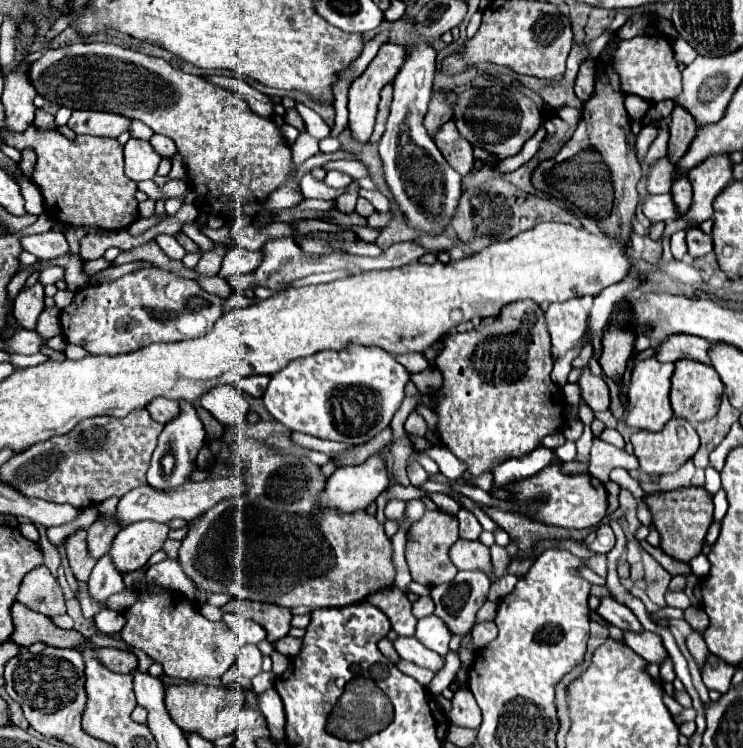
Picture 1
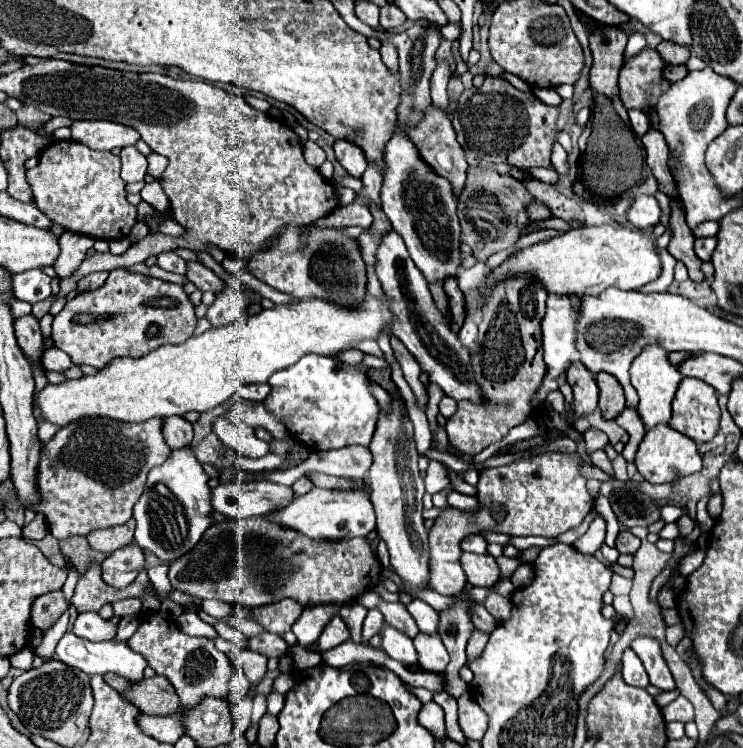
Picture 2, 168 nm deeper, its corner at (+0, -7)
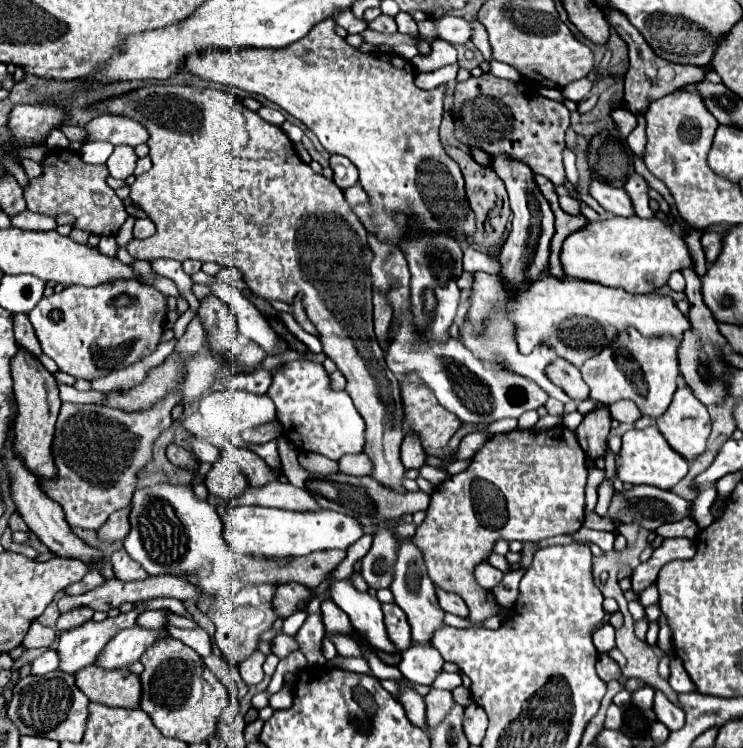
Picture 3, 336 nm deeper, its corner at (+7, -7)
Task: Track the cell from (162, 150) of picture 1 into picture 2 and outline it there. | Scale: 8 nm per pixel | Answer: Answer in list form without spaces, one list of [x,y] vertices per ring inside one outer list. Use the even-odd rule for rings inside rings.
[[[151,152],[149,156],[147,156],[147,160],[149,160],[149,174],[153,176],[153,178],[161,178],[163,176],[163,172],[167,170],[167,158],[165,156],[161,156],[161,154],[157,154],[157,152]]]

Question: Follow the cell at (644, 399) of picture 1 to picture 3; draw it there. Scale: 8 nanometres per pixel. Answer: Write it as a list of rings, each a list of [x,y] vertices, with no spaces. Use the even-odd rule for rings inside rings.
[[[626,328],[598,354],[588,358],[580,372],[584,382],[590,386],[590,398],[602,404],[612,404],[618,398],[636,402],[644,416],[656,420],[666,412],[670,400],[678,388],[676,378],[680,376],[676,360],[678,342],[672,336],[646,338],[636,328]]]

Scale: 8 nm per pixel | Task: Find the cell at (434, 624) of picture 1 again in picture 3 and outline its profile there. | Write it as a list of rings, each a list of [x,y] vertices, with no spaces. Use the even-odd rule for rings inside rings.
[[[412,644],[406,652],[402,652],[402,662],[398,664],[398,670],[412,684],[432,686],[436,676],[442,672],[442,666],[444,658],[440,656],[440,652],[436,652],[434,646],[420,648],[418,644]]]

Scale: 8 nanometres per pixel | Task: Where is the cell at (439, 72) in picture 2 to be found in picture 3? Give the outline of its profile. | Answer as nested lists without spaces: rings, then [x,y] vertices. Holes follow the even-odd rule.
[[[438,38],[432,42],[432,54],[430,56],[414,56],[410,62],[414,64],[416,70],[430,72],[430,70],[442,68],[446,64],[454,64],[456,62],[456,48],[454,48],[454,44]]]

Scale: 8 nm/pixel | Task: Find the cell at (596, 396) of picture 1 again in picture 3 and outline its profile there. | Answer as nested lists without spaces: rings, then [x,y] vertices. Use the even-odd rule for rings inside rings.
[[[556,358],[554,362],[548,364],[546,376],[556,386],[560,386],[570,398],[574,398],[574,400],[586,400],[588,398],[588,384],[584,384],[580,370],[574,364],[570,364],[562,358]]]

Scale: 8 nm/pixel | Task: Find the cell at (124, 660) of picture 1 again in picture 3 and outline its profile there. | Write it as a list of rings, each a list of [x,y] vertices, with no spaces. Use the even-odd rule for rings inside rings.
[[[92,664],[76,672],[74,678],[76,686],[88,696],[90,702],[126,708],[138,708],[140,704],[140,680],[124,668],[106,670]]]

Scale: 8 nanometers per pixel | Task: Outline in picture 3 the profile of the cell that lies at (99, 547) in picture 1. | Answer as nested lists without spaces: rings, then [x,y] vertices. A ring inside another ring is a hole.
[[[128,506],[128,508],[116,510],[116,512],[108,518],[108,522],[98,530],[100,540],[104,540],[104,542],[124,540],[126,534],[130,532],[130,520],[128,520],[128,514],[130,514],[130,506]]]

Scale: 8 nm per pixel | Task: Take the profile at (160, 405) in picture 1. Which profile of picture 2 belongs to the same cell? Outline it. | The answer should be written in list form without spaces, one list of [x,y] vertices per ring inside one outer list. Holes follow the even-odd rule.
[[[167,416],[163,420],[163,436],[171,448],[181,448],[193,440],[193,424],[181,416]]]

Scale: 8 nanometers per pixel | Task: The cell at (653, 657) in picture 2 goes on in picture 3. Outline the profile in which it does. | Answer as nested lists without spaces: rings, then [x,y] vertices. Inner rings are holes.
[[[656,692],[654,698],[654,712],[658,720],[668,728],[668,730],[680,730],[684,726],[684,712],[676,704],[672,704],[662,692]]]

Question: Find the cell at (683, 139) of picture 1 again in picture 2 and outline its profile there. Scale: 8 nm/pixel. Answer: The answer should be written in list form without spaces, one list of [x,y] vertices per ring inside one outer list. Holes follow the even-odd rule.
[[[671,198],[671,214],[669,214],[669,226],[671,226],[671,242],[669,242],[669,252],[685,262],[687,270],[689,270],[689,278],[699,282],[703,280],[703,272],[701,272],[701,260],[695,256],[693,252],[693,242],[695,236],[687,226],[685,220],[685,208],[683,208],[683,200],[681,198]]]

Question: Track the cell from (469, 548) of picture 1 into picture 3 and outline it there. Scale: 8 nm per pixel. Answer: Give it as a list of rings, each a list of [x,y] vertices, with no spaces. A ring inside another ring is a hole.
[[[488,562],[480,564],[480,568],[476,568],[476,580],[478,580],[478,584],[484,586],[484,588],[488,588],[488,590],[494,588],[496,584],[500,584],[502,578],[504,578],[504,572],[496,570],[496,568],[490,566]]]

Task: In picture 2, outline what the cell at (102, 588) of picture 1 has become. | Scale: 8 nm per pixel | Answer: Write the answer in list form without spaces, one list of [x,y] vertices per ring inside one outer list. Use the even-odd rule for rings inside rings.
[[[83,612],[77,616],[75,620],[75,626],[73,626],[73,632],[85,640],[91,640],[91,642],[101,642],[101,640],[111,640],[115,638],[115,632],[117,628],[103,620],[99,616],[99,612]]]

